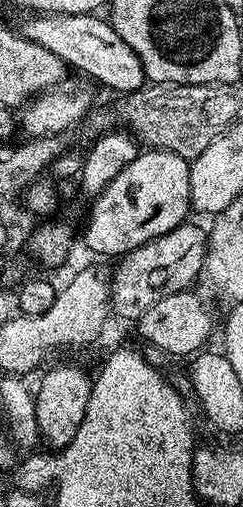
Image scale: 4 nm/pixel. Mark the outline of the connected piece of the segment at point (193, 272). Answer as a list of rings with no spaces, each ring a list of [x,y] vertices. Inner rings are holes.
[[[187,220],[182,223],[182,225],[177,226],[176,228],[172,228],[172,232],[168,232],[164,236],[160,236],[155,240],[155,242],[149,242],[148,244],[144,244],[143,246],[138,246],[134,250],[130,250],[127,254],[121,255],[120,261],[117,263],[119,264],[118,267],[114,270],[114,278],[113,274],[112,277],[109,279],[110,283],[110,305],[112,307],[113,313],[115,315],[119,314],[122,318],[130,318],[130,320],[136,320],[143,314],[144,312],[148,312],[148,308],[152,308],[152,304],[156,304],[156,300],[164,300],[164,296],[172,296],[176,292],[180,292],[181,290],[189,290],[195,284],[194,281],[199,281],[201,272],[202,272],[202,265],[204,264],[204,260],[206,259],[206,239],[208,237],[207,231],[205,229],[202,230],[198,226],[193,226],[193,221]]]

